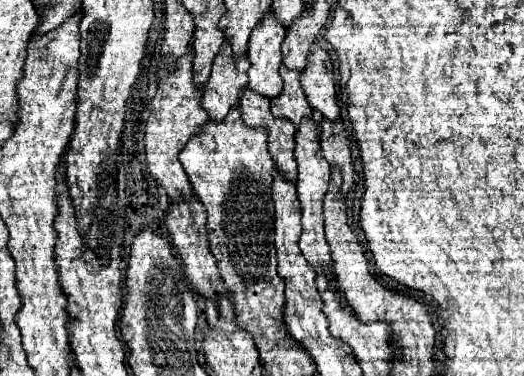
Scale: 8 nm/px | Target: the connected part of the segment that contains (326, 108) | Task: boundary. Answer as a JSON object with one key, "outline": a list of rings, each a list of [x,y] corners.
{"outline":[[[319,43],[311,45],[311,53],[307,55],[307,65],[301,71],[301,87],[311,107],[321,111],[323,117],[331,121],[339,117],[337,91],[333,81],[333,61]]]}

